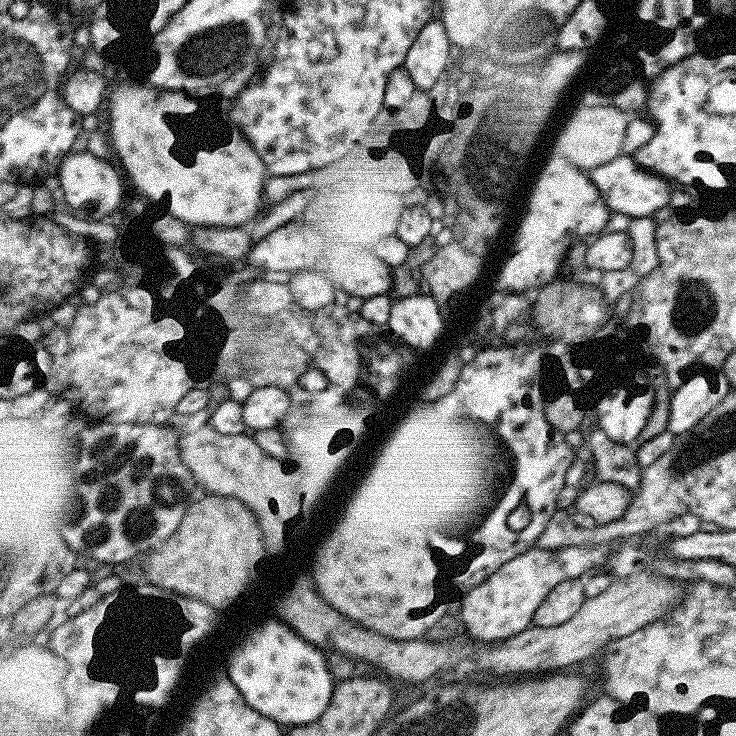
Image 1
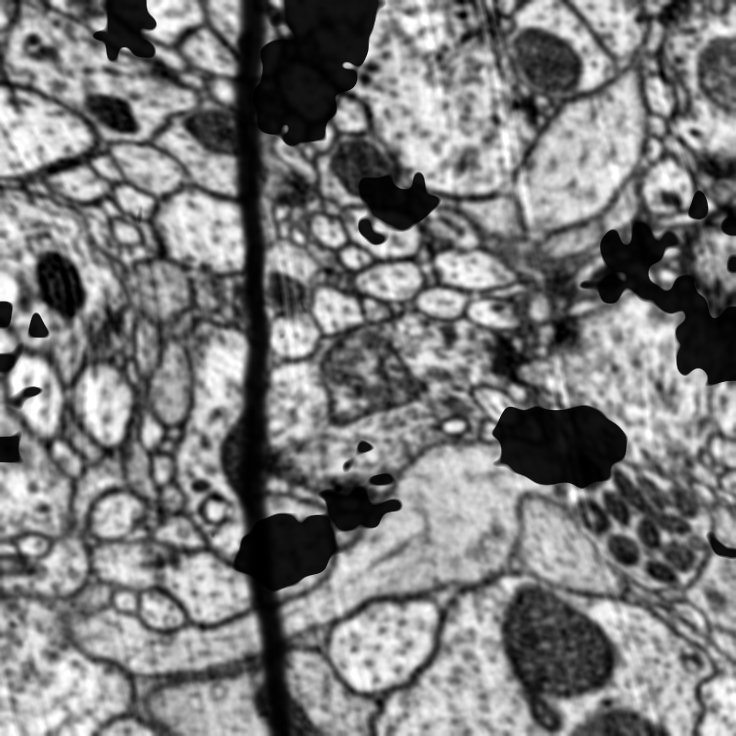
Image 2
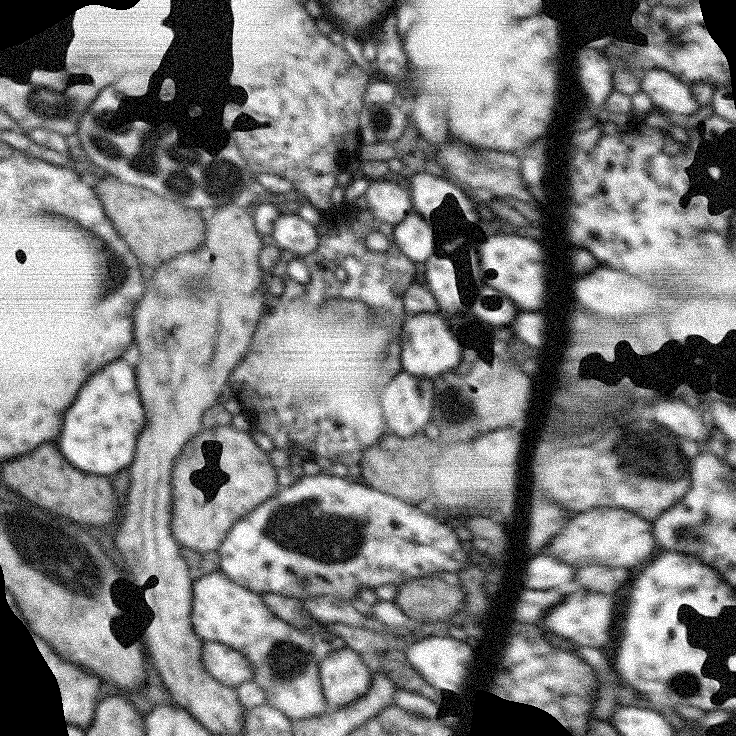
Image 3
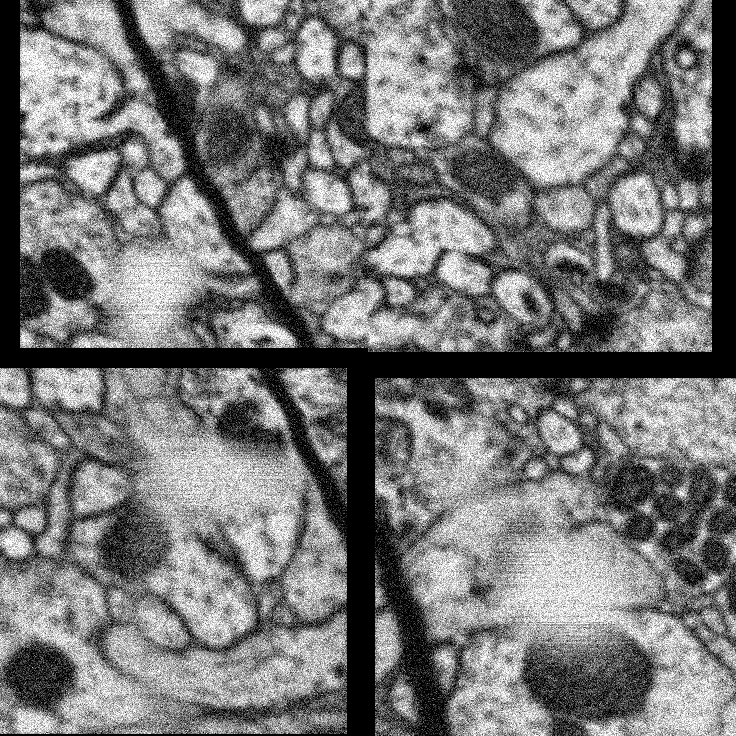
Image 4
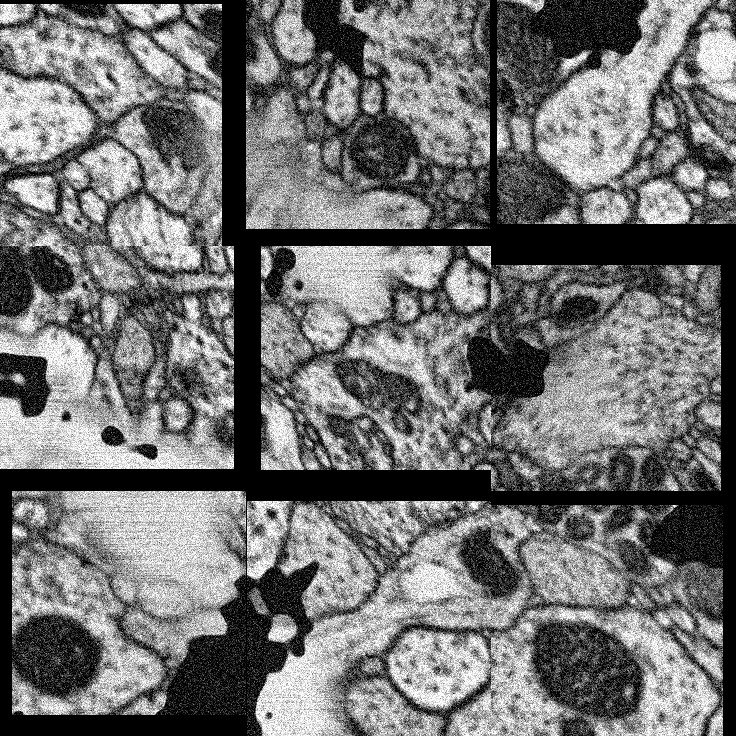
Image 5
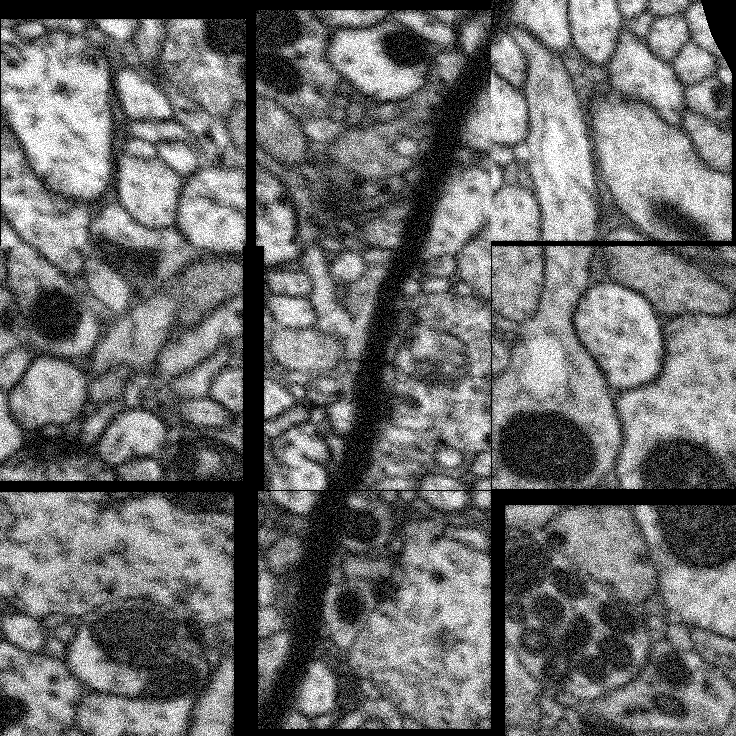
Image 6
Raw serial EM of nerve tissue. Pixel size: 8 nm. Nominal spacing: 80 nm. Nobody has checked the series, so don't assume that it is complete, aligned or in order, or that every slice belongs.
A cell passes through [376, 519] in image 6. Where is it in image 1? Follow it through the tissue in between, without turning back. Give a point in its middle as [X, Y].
[266, 298]

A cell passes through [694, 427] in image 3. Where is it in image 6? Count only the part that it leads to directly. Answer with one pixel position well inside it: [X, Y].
[113, 291]

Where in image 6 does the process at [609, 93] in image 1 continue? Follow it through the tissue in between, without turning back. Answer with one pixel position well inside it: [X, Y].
[43, 217]

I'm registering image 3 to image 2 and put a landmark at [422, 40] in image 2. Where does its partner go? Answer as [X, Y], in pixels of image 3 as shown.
[621, 185]

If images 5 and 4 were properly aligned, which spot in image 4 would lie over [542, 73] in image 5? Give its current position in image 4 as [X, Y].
[509, 50]

